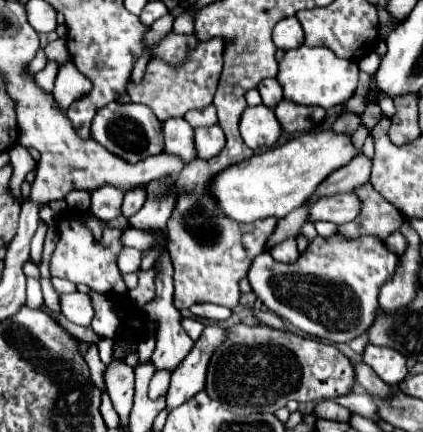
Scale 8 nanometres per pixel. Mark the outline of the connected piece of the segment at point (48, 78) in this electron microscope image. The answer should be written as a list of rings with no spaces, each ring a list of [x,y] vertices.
[[[48,61],[45,68],[33,74],[34,81],[44,92],[52,93],[54,81],[57,75],[58,65],[54,61]]]

